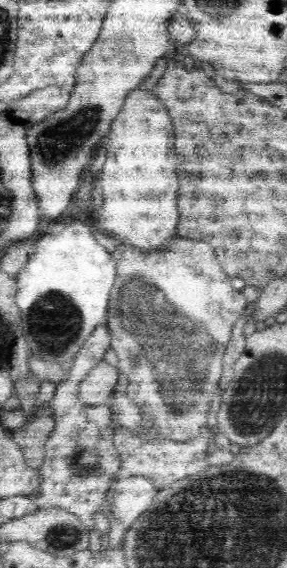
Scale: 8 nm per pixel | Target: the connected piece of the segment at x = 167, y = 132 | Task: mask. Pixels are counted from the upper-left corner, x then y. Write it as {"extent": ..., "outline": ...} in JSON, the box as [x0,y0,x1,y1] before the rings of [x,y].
{"extent":[97,86,179,250],"outline":[[[138,86],[128,93],[120,112],[112,120],[110,132],[106,137],[106,161],[100,171],[103,205],[98,208],[97,216],[101,230],[110,232],[119,243],[139,248],[156,250],[175,238],[178,214],[178,174],[176,162],[179,160],[175,148],[175,132],[171,118],[164,104],[151,91],[141,90]]]}

